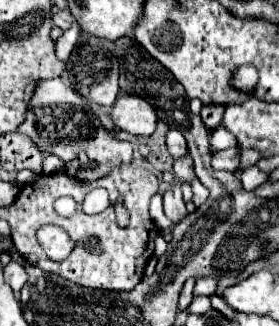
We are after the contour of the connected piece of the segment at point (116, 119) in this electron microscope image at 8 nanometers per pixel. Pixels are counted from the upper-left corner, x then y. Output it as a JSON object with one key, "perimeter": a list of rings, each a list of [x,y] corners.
{"perimeter":[[[119,95],[111,109],[111,119],[121,131],[137,137],[147,137],[155,131],[157,115],[145,99],[135,95]]]}

